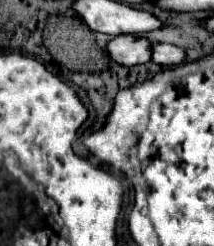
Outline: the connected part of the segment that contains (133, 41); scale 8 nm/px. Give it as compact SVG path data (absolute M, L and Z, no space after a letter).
M118 35L112 41L108 41L106 51L114 63L132 67L132 65L142 65L150 61L150 47L152 47L152 41L146 37Z

